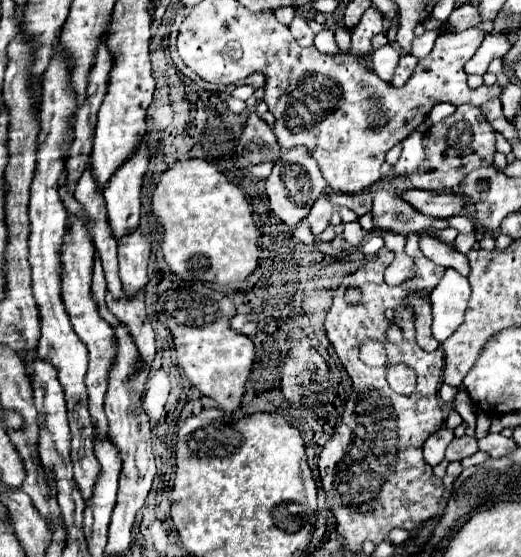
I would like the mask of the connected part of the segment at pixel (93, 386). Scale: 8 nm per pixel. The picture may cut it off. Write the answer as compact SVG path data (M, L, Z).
M71 216L69 220L69 234L63 238L61 246L61 262L63 262L63 274L61 274L61 298L67 308L67 314L71 318L73 330L81 338L81 342L89 350L89 372L85 378L87 390L89 390L89 412L95 424L95 432L99 440L105 440L107 436L107 416L103 410L103 400L107 394L107 376L115 364L117 356L117 340L115 340L115 330L99 316L99 306L95 304L93 292L91 292L91 272L93 272L93 244L91 238L83 226L83 222L77 216Z

